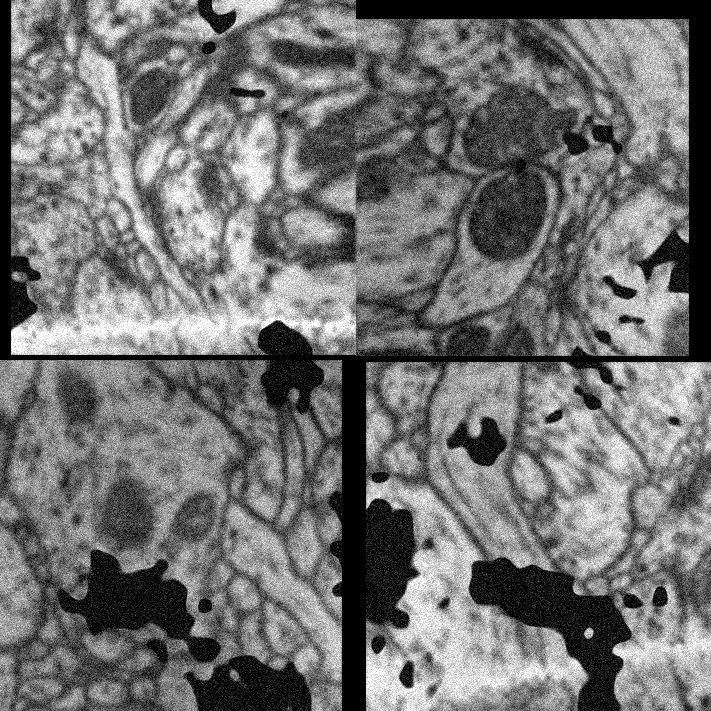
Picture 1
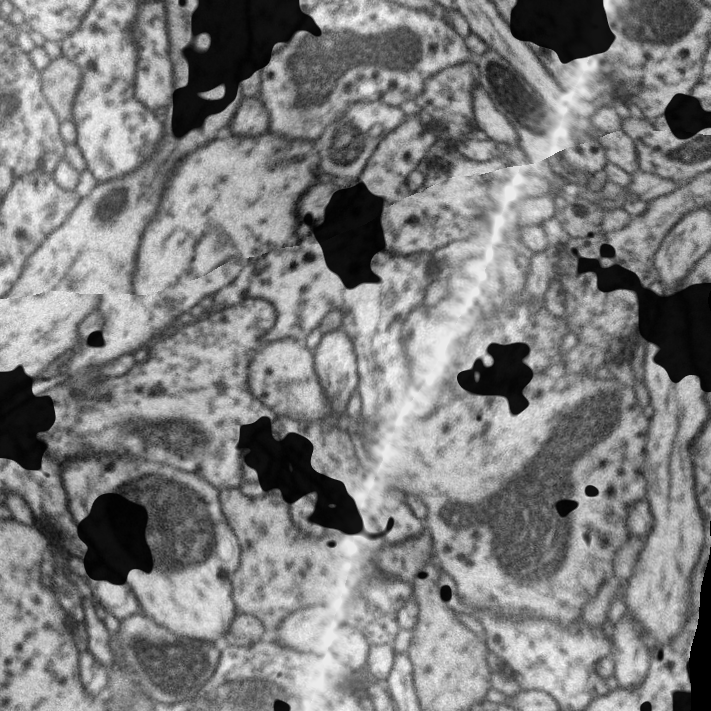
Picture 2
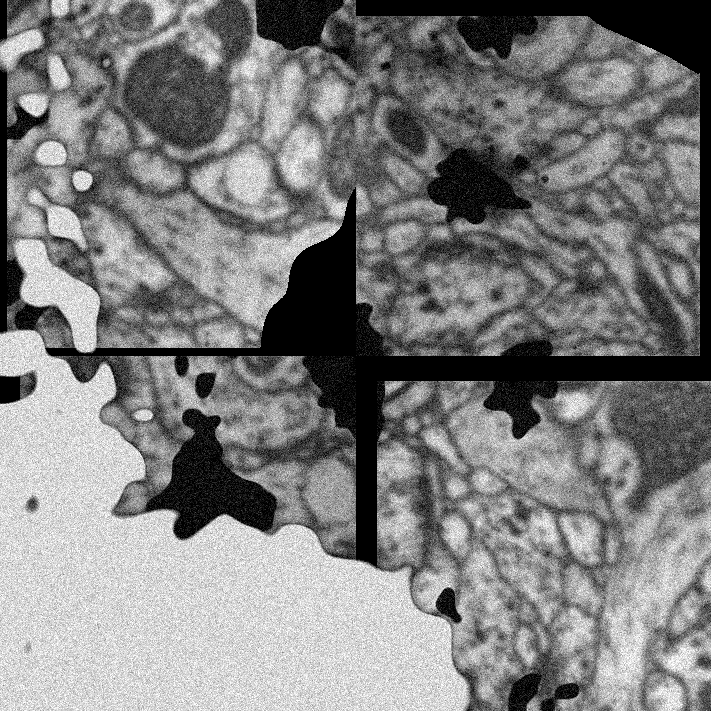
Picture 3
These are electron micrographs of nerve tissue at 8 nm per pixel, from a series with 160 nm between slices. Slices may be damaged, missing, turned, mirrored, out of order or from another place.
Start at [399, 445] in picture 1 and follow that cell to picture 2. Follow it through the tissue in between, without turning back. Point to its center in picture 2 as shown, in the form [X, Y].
[250, 118]

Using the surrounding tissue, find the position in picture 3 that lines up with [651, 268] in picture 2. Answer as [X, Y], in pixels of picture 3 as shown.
[524, 102]

